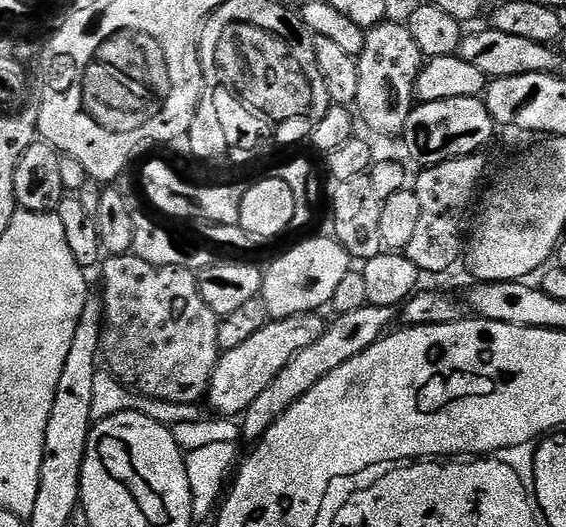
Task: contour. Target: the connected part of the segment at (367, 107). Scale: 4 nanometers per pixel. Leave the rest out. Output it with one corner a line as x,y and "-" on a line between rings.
405,22
377,23
366,31
364,49
356,57
360,69
360,90
356,92
356,115
374,131
382,135
401,136
410,112
416,106
414,86
422,71
422,50
412,41
412,33

